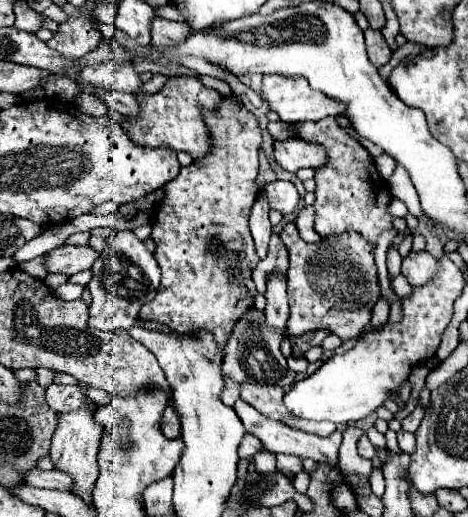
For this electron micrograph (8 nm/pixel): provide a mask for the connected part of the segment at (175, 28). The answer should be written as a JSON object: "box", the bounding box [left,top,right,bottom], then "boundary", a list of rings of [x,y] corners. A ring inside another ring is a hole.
{"box":[151,16,191,46],"boundary":[[[155,16],[151,22],[151,44],[153,46],[179,44],[181,40],[185,40],[187,34],[191,34],[191,30],[187,30],[185,22],[173,22],[161,16]]]}

